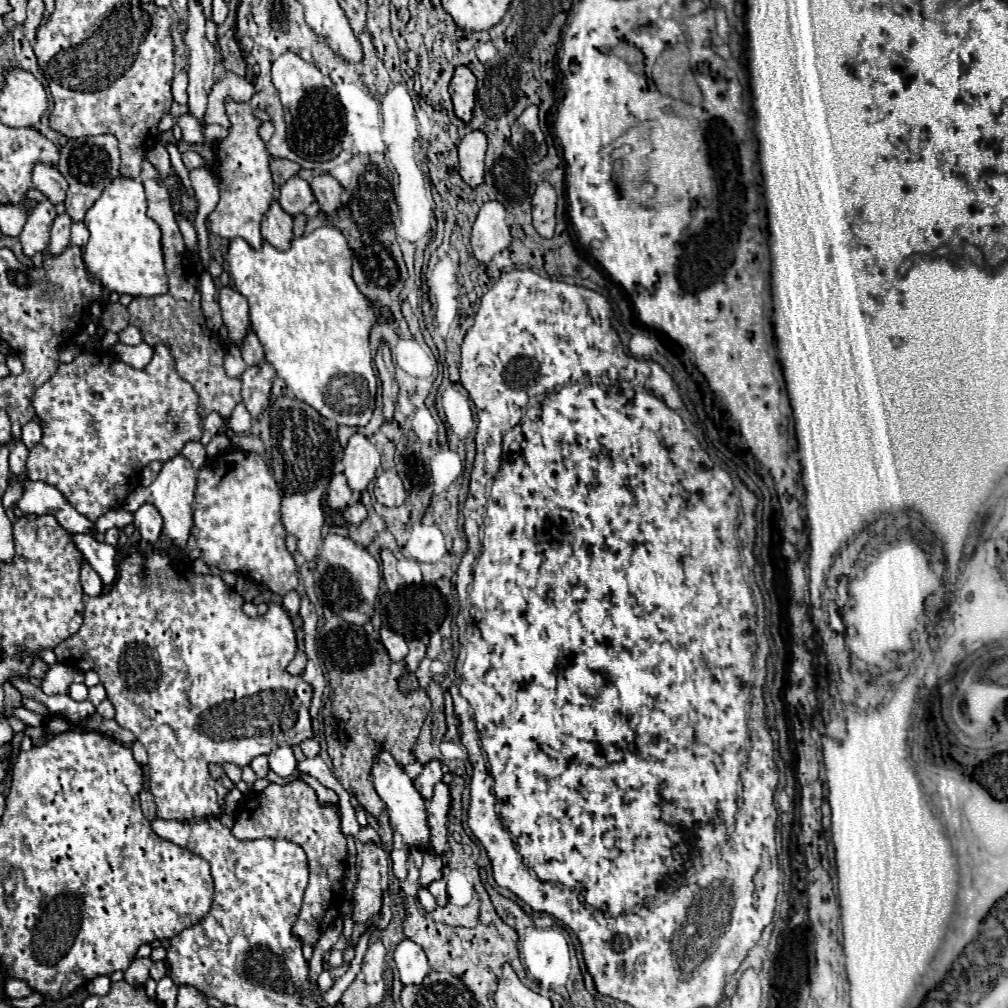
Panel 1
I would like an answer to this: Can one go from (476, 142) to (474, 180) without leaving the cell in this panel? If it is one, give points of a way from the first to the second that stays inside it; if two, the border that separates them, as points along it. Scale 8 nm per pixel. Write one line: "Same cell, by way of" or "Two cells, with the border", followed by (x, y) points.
Same cell, by way of (475, 180)

